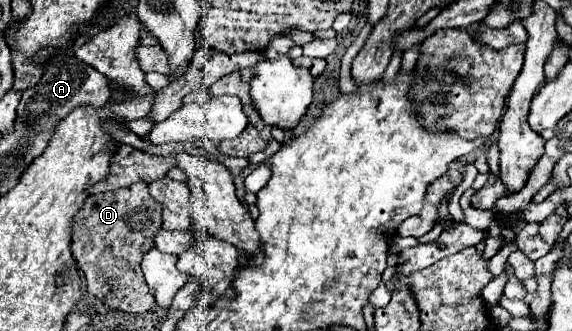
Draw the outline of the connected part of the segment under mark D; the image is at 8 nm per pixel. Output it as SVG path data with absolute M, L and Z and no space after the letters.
M144 181L88 197L74 219L72 253L80 271L86 275L90 295L100 299L104 305L126 313L148 313L154 307L154 297L142 277L140 263L154 247L154 235L162 225L160 215L160 203L152 199Z

